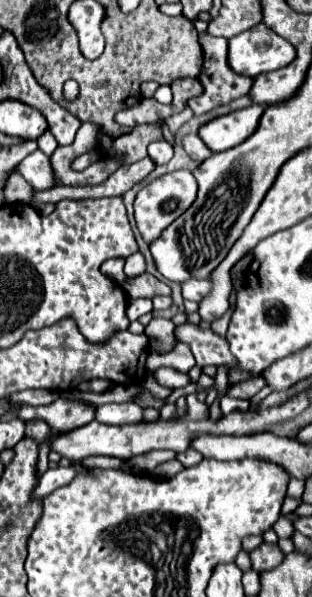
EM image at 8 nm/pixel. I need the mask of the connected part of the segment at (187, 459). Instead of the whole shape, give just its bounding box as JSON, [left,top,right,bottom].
[178,449,202,467]

